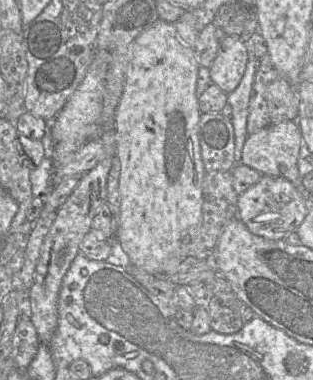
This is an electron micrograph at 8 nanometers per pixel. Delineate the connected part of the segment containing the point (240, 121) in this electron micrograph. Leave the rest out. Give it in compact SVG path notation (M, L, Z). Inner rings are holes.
M250 51L243 77L234 91L228 94L227 103L232 108L232 125L234 128L234 159L235 164L241 164L241 153L247 133L247 117L249 115L249 100L254 77L258 69L258 58Z

